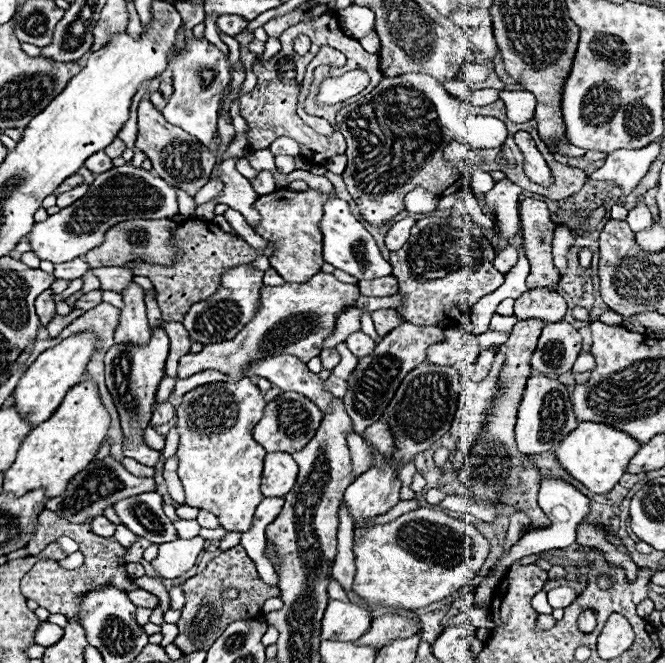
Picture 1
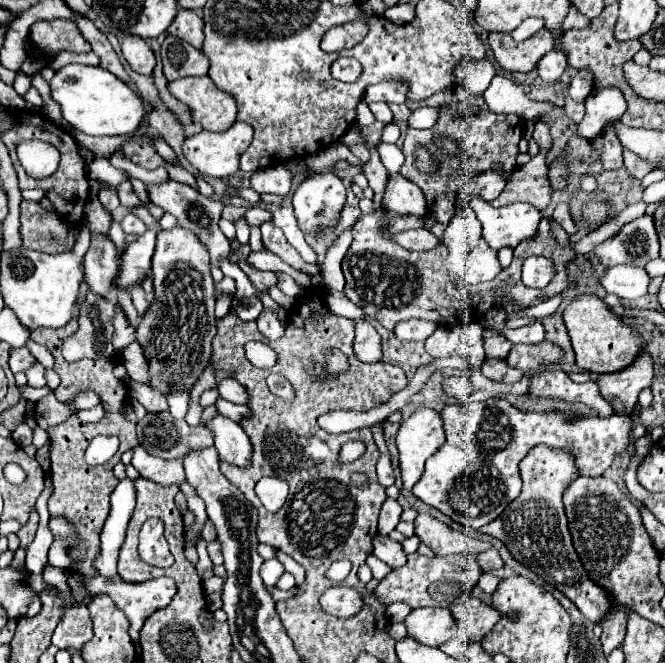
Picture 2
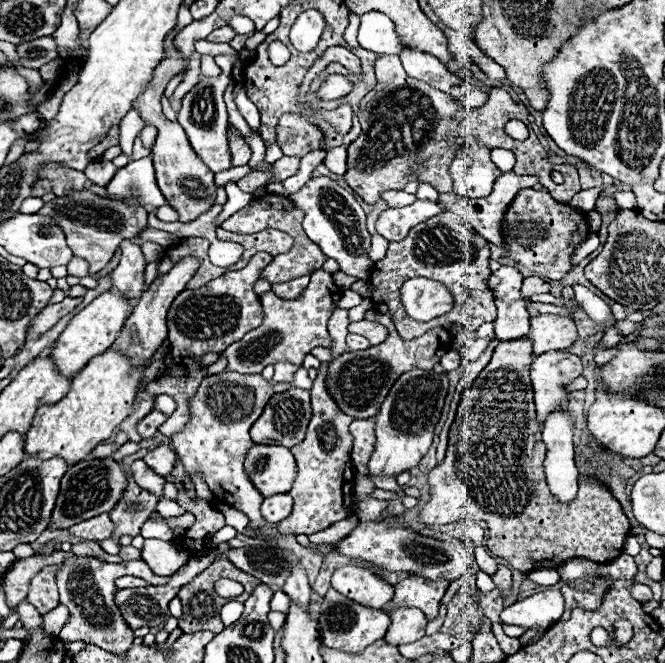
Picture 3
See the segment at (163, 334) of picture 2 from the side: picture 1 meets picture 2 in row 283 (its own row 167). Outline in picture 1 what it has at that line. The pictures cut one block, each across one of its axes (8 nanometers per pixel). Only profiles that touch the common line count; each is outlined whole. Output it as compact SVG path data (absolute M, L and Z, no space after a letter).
M142 99L138 108L136 148L142 150L152 160L158 176L162 176L168 184L174 184L176 188L184 190L190 196L196 196L196 192L210 180L212 168L216 164L216 156L206 146L200 146L196 138L180 130L180 127L168 124L162 112L148 99Z

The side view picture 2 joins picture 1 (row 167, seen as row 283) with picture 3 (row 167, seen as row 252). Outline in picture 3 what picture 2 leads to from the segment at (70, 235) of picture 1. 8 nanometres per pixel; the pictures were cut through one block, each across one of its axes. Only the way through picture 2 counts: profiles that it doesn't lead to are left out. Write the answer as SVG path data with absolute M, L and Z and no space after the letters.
M152 156L134 160L120 168L106 186L106 198L118 198L128 206L142 206L146 210L164 206L166 198L154 180Z

